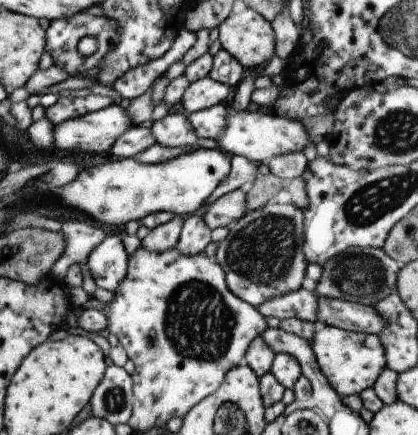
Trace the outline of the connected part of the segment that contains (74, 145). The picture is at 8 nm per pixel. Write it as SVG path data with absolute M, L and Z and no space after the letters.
M113 102L95 112L54 125L53 143L58 150L66 150L69 153L106 154L112 147L114 140L131 126L135 125L132 124L131 118L125 113L125 109Z

